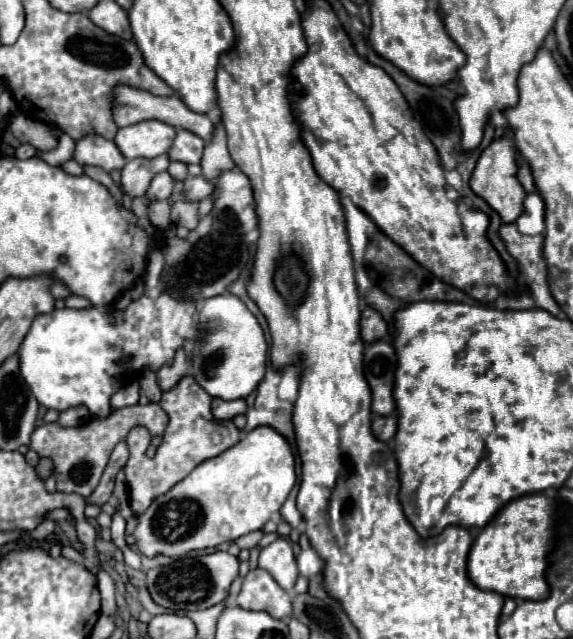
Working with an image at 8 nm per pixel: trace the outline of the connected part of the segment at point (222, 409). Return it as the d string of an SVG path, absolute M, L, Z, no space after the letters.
M215 398L213 400L213 406L211 406L211 412L217 420L233 420L235 416L243 414L247 410L247 404L245 400L221 400L221 398Z

